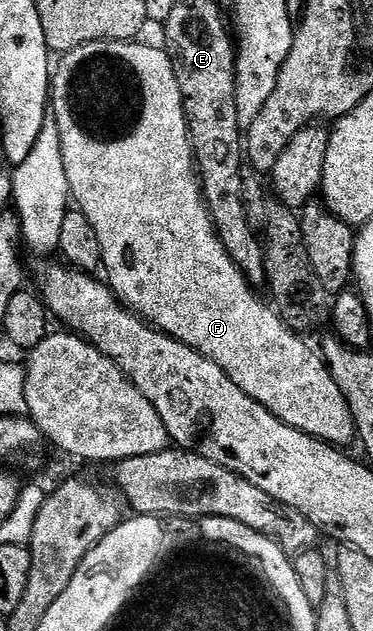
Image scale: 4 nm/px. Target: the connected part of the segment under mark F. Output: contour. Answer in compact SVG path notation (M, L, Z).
M105 39L104 41L96 41L95 43L89 43L88 45L80 45L76 49L65 52L61 56L62 59L57 60L56 66L52 71L52 118L58 122L58 128L60 129L60 145L62 146L62 156L64 157L64 173L68 173L68 185L70 186L70 194L73 202L76 204L77 210L84 213L84 217L88 217L88 221L92 221L92 229L96 229L96 237L100 237L100 249L102 250L102 267L104 272L106 271L105 278L108 280L108 286L115 295L118 296L121 302L125 303L127 307L136 315L141 315L143 319L152 327L158 328L158 330L164 332L166 335L172 336L173 339L178 339L184 345L188 345L192 349L199 351L204 357L208 357L216 365L220 365L220 369L224 369L228 373L228 377L232 377L232 381L236 381L236 385L240 385L240 389L244 389L244 393L248 393L248 397L252 397L260 405L264 405L273 413L273 415L280 421L284 421L288 425L292 425L296 429L300 429L304 433L308 433L312 437L322 439L325 443L333 443L335 447L342 449L347 445L345 443L355 442L356 428L354 425L354 418L350 412L350 406L348 401L344 397L344 393L340 393L340 385L336 385L336 381L332 377L332 373L327 369L326 362L322 359L321 354L317 350L314 351L305 343L303 336L296 332L280 318L277 310L269 302L266 303L257 295L255 288L246 280L246 275L241 268L234 263L232 257L226 251L221 240L218 239L218 230L214 227L214 219L210 216L210 209L207 206L204 198L204 192L202 190L202 184L200 182L200 172L196 166L196 160L194 158L194 145L190 137L190 124L186 121L186 104L182 102L182 90L178 84L178 77L175 71L174 61L169 50L163 49L161 46L149 47L148 44L142 43L143 41L131 41L129 39Z

